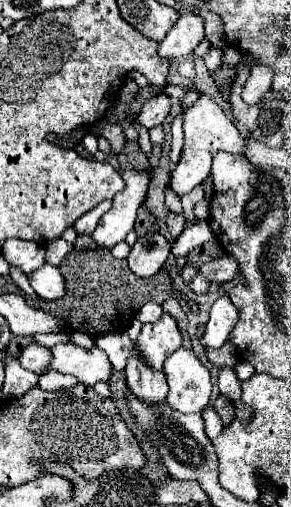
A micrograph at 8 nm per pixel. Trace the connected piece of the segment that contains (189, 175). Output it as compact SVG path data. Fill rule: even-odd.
M199 95L199 99L193 103L193 107L185 109L183 113L183 129L185 129L185 145L181 153L181 161L173 169L171 177L171 189L177 195L189 193L193 187L201 185L209 175L211 175L211 161L213 161L213 151L227 151L235 155L245 155L245 143L237 131L237 127L225 117L223 109L213 103L209 97Z

